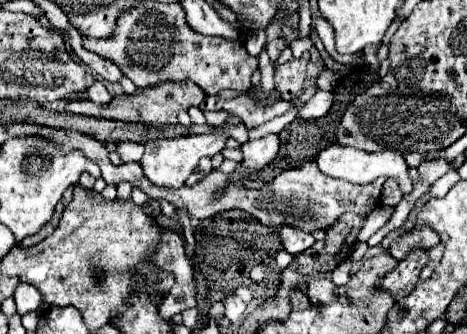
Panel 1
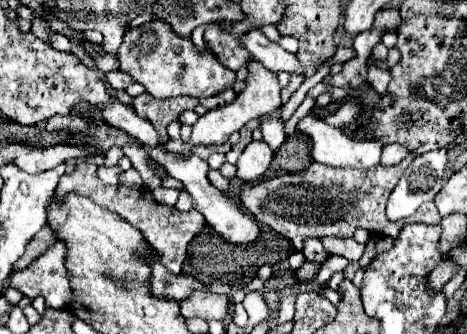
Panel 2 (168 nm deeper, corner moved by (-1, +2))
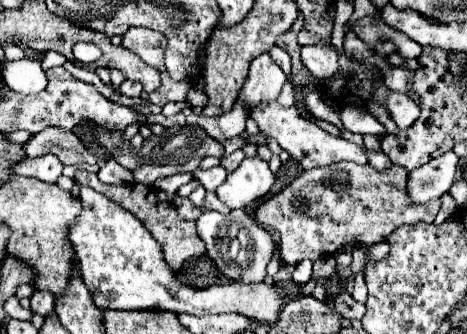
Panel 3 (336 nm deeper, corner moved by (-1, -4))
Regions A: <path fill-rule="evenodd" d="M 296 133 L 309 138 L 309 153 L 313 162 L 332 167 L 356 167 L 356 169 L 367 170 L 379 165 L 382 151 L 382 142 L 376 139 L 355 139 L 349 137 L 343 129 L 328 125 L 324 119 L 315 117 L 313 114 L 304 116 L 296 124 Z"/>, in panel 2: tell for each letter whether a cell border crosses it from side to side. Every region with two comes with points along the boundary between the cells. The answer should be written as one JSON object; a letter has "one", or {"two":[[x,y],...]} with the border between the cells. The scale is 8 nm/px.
{"A":"one"}

